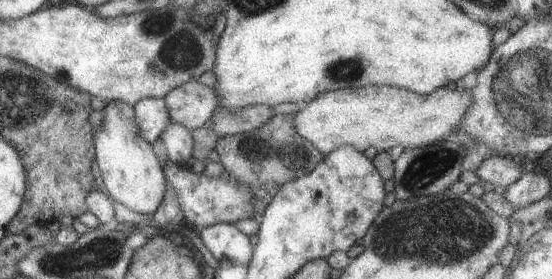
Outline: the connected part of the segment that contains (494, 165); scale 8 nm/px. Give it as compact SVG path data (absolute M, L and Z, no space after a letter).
M486 154L485 159L478 164L473 173L482 182L506 189L524 174L523 161Z

